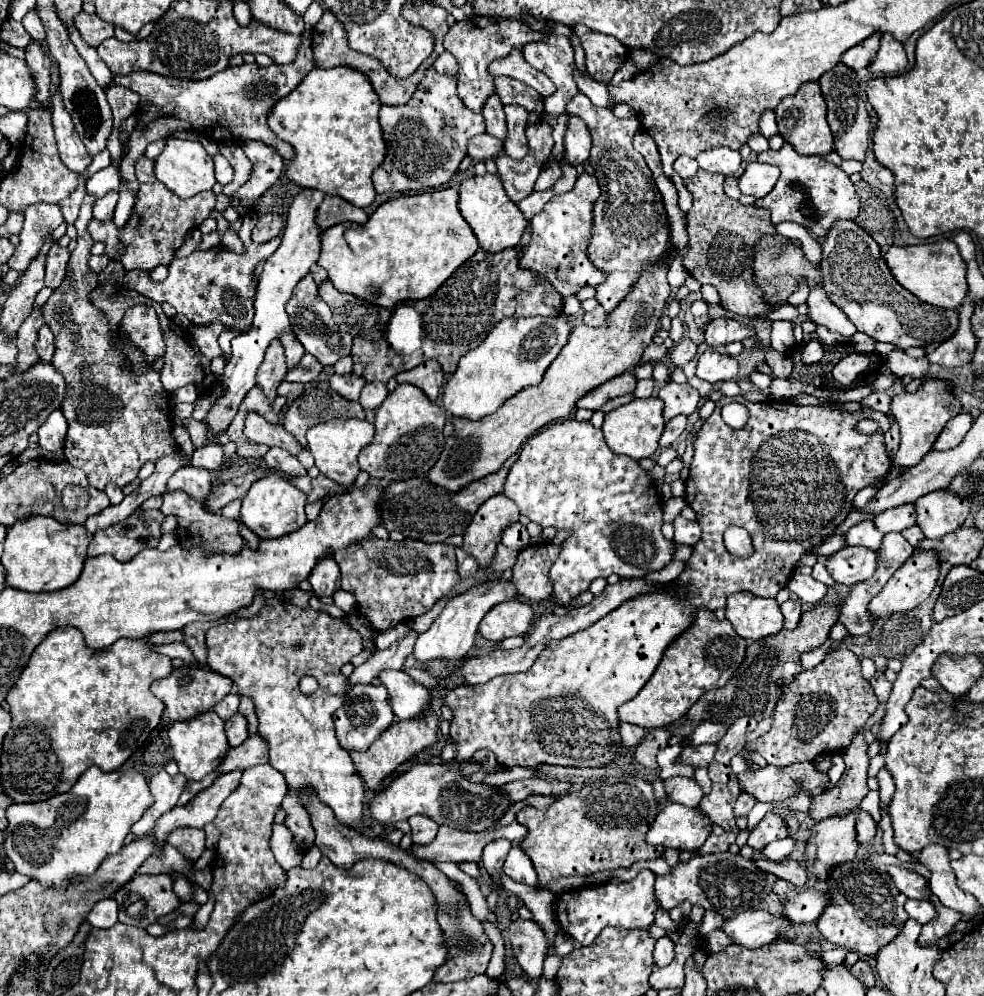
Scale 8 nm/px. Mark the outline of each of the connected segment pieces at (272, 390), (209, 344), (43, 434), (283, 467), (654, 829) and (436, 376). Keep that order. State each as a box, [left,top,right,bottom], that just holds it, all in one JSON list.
[[256,339,287,401],[190,323,226,359],[38,409,66,452],[264,449,306,477],[646,803,712,851],[396,361,444,401]]

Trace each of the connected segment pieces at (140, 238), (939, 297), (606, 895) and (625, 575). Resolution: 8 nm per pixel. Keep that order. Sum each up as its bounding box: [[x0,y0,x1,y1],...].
[[88,155,216,269],[884,239,968,309],[556,869,658,945],[504,419,674,605]]

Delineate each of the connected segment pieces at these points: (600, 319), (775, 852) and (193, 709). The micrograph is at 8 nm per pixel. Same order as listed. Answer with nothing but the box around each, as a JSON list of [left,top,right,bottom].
[[582,307,608,327],[763,837,795,861],[152,665,232,721]]

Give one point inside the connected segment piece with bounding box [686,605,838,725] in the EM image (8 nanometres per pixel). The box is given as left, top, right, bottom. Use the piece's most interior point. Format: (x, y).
(771, 664)

